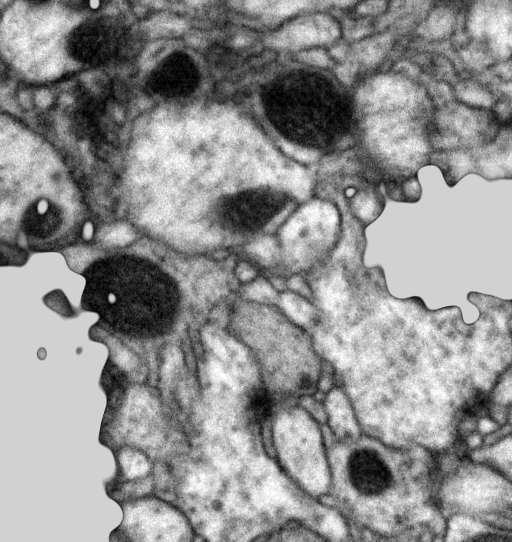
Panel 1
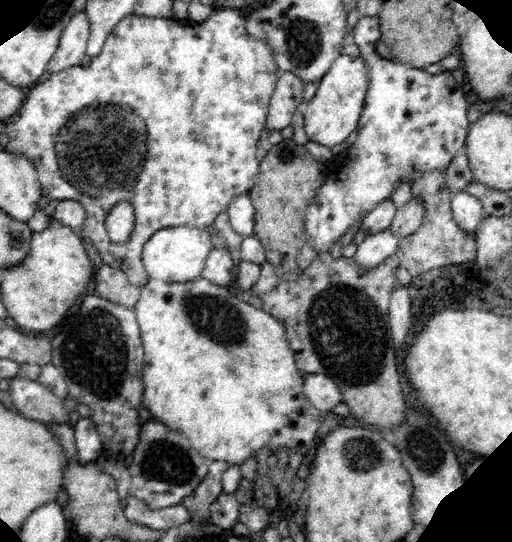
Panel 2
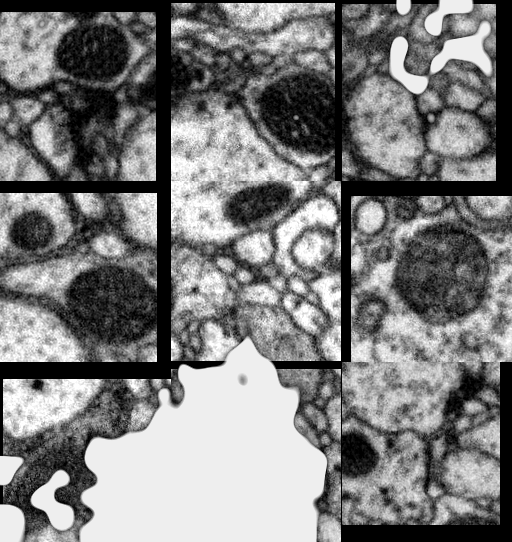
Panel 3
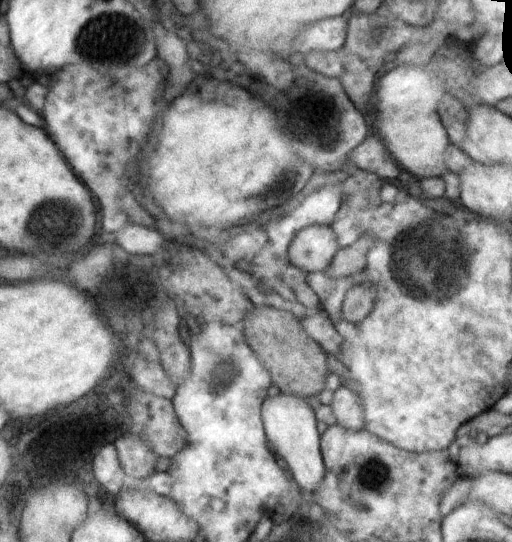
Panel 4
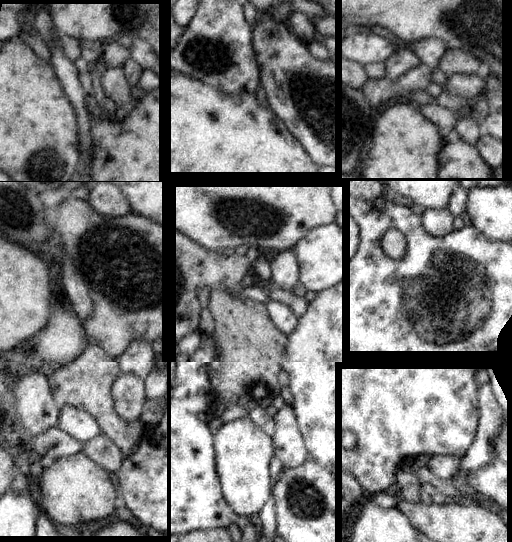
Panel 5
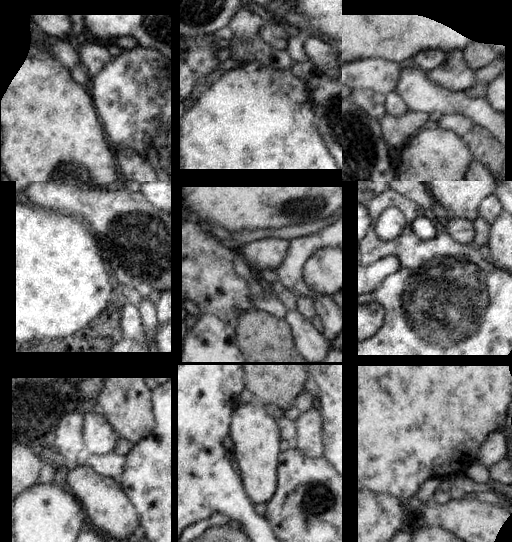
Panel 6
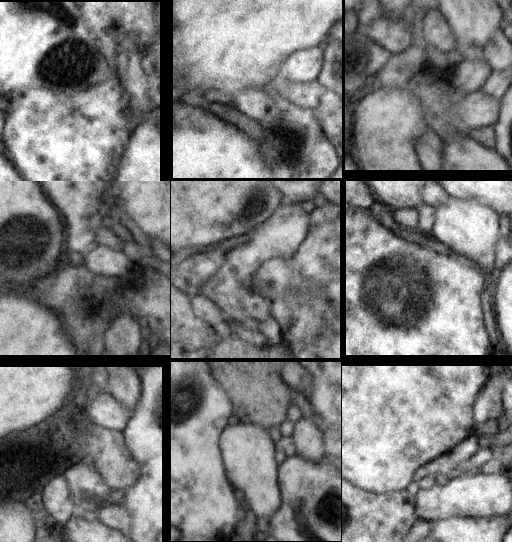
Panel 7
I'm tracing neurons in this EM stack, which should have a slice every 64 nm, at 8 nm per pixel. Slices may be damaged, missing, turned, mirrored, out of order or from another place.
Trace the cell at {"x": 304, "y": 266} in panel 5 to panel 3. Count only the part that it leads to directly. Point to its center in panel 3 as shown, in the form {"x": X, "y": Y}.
{"x": 321, "y": 211}

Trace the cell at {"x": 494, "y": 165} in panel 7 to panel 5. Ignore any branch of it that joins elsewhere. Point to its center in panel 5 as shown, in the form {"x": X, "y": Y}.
{"x": 462, "y": 171}

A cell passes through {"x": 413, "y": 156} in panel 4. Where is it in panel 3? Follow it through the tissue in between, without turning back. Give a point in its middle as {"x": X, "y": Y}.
{"x": 385, "y": 131}

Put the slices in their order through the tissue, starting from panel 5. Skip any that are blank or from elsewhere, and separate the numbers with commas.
5, 2, 1, 3, 6, 4, 7

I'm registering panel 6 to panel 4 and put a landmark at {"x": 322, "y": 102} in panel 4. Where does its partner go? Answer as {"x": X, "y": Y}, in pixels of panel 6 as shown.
{"x": 358, "y": 141}

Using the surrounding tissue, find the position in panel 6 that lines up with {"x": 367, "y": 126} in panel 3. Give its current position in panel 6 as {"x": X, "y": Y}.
{"x": 412, "y": 177}

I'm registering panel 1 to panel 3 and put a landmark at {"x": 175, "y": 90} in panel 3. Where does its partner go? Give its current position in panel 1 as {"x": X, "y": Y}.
{"x": 182, "y": 88}

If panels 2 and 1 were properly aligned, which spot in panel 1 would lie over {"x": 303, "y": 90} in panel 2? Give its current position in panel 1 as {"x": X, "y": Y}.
{"x": 335, "y": 439}

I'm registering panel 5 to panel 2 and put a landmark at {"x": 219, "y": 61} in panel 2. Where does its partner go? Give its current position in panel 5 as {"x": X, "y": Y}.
{"x": 369, "y": 446}

